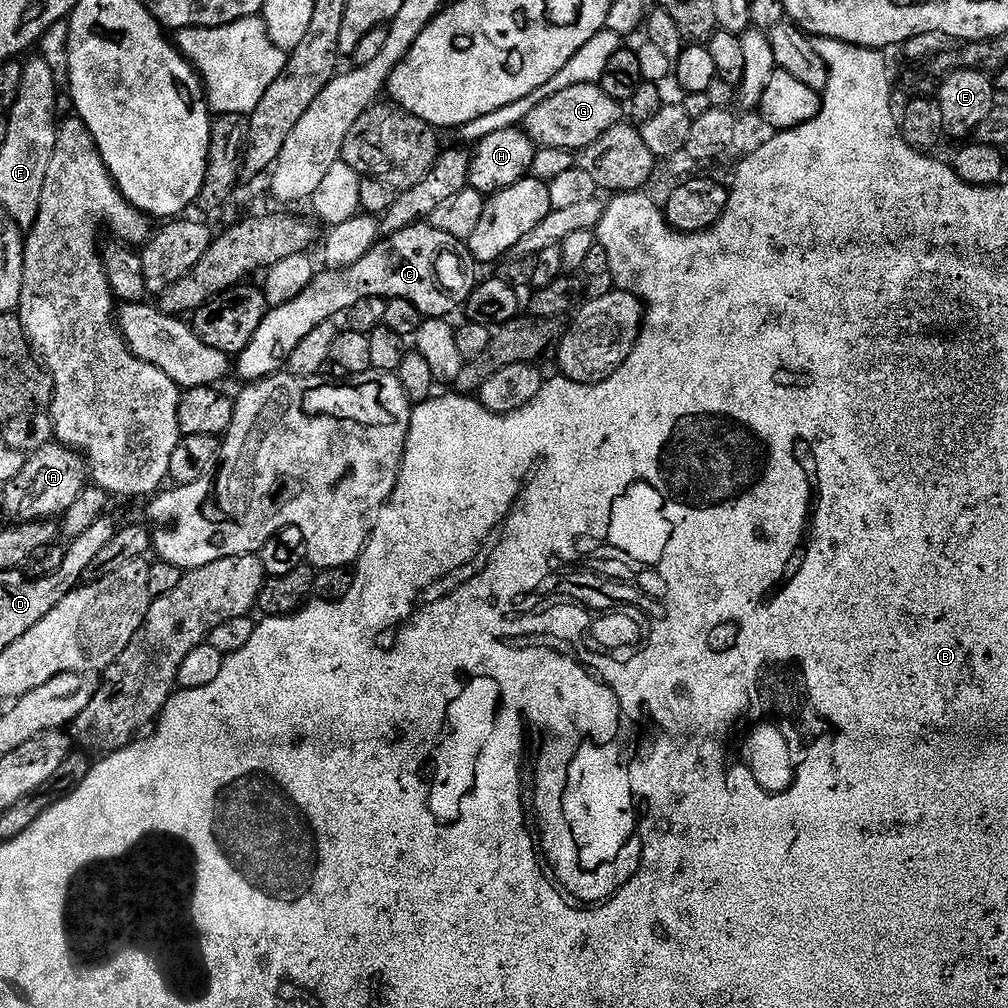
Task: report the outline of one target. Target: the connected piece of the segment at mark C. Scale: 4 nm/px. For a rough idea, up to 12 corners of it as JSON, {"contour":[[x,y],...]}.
{"contour":[[421,222],[269,307],[234,360],[244,382],[361,298],[406,298],[425,318],[478,283],[467,243]]}

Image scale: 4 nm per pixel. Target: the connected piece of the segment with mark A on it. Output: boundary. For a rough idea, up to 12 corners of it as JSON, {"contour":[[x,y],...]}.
{"contour":[[53,442],[3,489],[16,522],[60,518],[84,493],[83,455]]}

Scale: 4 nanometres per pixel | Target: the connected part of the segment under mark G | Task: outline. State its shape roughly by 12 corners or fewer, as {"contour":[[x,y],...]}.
{"contour":[[599,83],[566,86],[524,116],[541,148],[576,154],[621,123]]}

